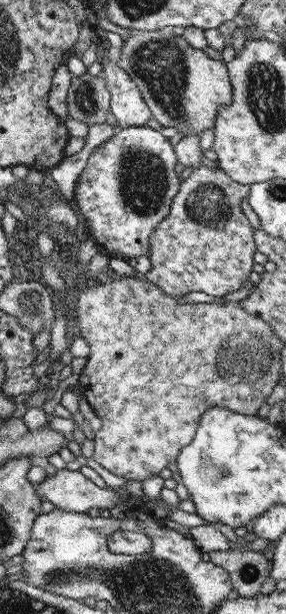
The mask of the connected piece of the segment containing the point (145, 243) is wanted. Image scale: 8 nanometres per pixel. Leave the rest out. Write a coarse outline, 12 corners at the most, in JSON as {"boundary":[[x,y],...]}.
{"boundary":[[121,126],[73,202],[109,260],[149,254],[181,188],[167,138]]}

